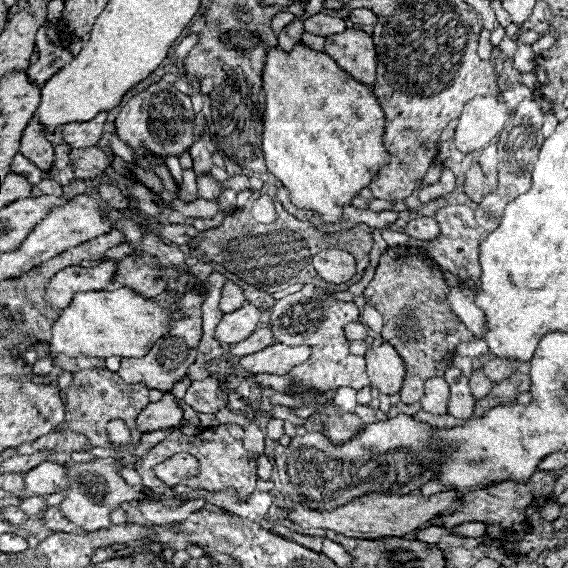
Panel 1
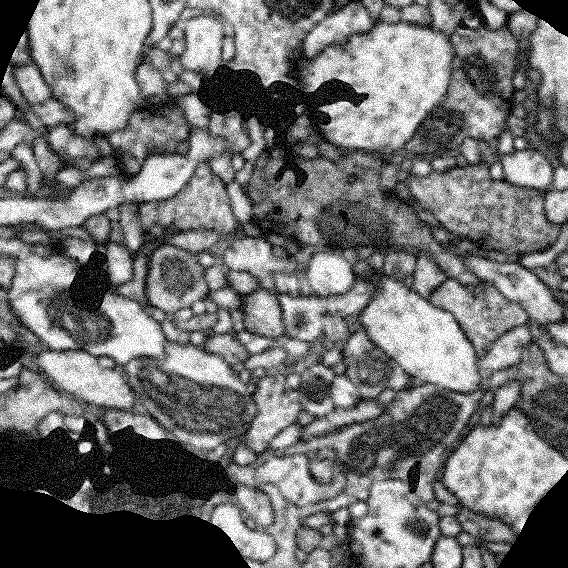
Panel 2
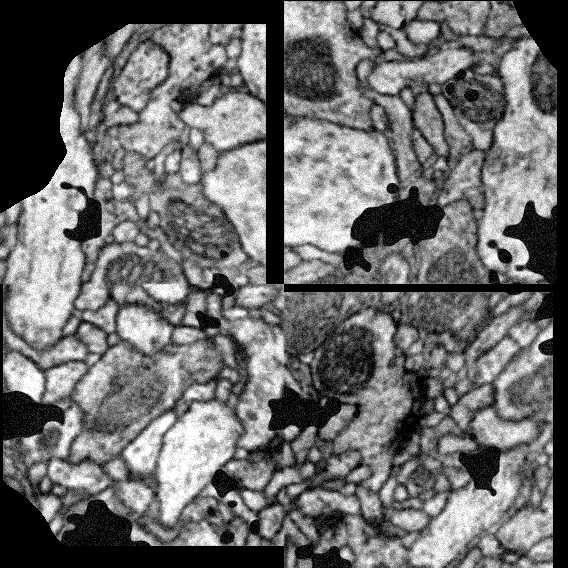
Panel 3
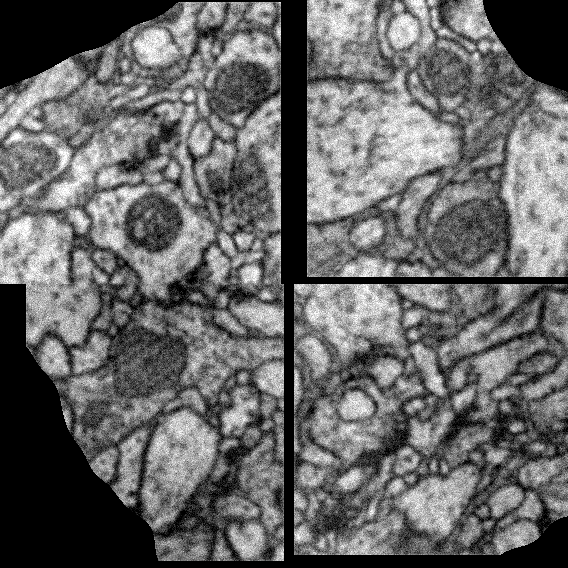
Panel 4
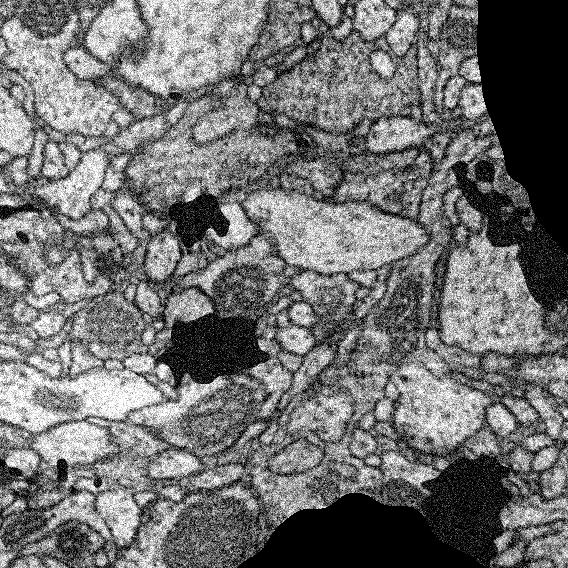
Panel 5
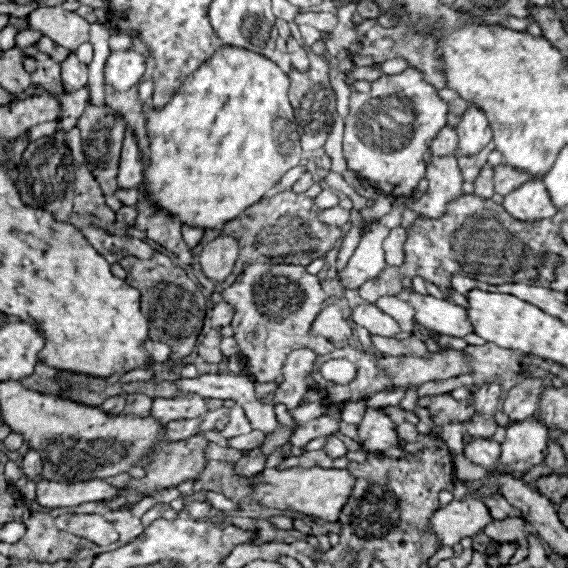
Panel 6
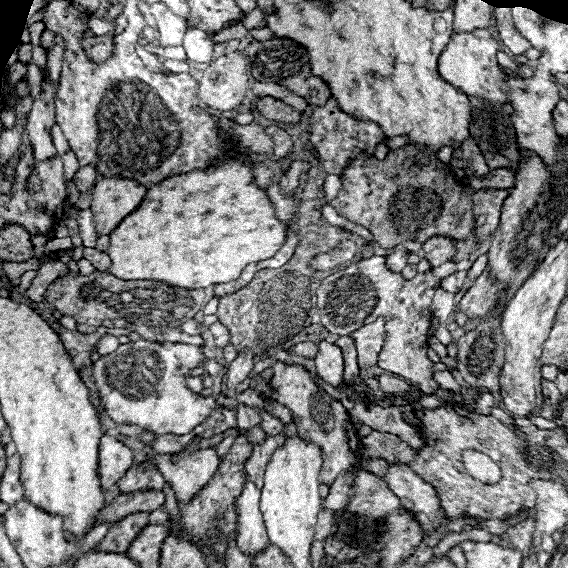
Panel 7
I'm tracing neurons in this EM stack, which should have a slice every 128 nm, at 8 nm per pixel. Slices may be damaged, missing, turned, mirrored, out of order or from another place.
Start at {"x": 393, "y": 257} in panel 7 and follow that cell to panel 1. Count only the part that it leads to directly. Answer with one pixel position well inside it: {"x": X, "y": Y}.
{"x": 354, "y": 331}

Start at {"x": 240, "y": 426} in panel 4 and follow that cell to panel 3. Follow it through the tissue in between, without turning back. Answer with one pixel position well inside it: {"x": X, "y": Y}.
{"x": 271, "y": 355}

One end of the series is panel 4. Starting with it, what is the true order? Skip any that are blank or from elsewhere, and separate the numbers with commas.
4, 6, 3, 7, 1, 2, 5

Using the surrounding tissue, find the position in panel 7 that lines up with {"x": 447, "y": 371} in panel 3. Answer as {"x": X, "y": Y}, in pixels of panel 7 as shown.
{"x": 447, "y": 259}

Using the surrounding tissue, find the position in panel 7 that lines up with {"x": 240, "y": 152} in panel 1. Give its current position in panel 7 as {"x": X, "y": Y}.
{"x": 176, "y": 316}

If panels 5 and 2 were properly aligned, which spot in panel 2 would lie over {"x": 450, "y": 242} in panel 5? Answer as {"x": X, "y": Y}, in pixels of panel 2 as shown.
{"x": 481, "y": 397}

